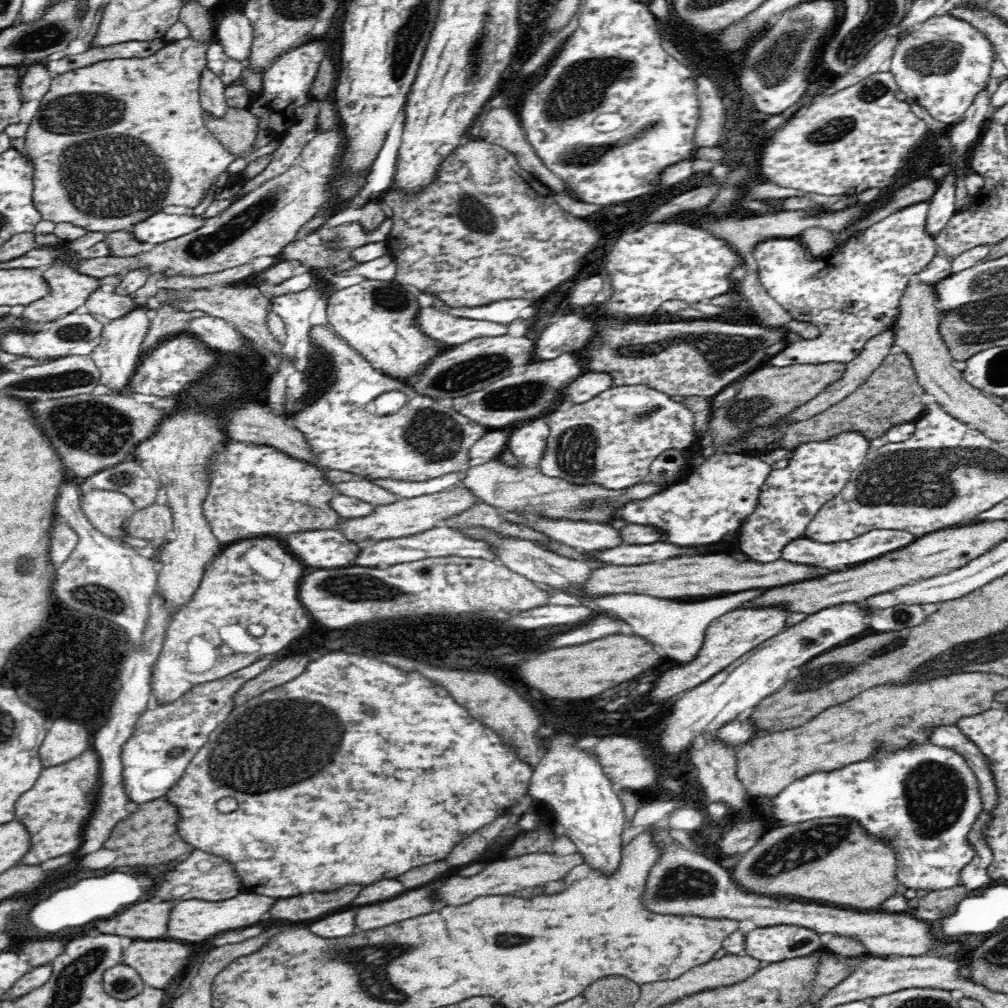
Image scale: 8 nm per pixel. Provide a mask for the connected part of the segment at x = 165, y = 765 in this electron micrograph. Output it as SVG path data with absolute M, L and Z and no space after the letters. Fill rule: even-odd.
M276 657L262 658L254 661L246 668L240 668L224 678L212 680L204 684L194 686L184 696L168 702L157 704L154 710L147 709L140 714L138 722L134 722L132 736L122 746L122 786L130 801L140 805L165 796L180 780L182 774L196 756L198 750L206 744L209 734L226 719L232 712L234 696L238 688L242 688L247 680L262 674L266 668L270 668ZM174 748L180 748L180 756L172 756L170 752Z

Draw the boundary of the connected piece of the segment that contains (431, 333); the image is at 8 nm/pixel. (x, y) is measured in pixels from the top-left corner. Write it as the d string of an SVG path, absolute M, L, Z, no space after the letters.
M420 307L417 325L443 349L451 349L466 342L506 335L511 324L502 325L480 320L460 318L438 308Z

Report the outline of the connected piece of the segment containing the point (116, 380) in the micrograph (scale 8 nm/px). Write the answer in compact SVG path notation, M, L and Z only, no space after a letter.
M135 306L134 310L112 320L111 324L104 325L101 342L89 355L101 372L99 385L110 388L112 394L120 394L129 388L130 378L136 372L139 359L142 357L141 346L151 325L152 314L145 306Z

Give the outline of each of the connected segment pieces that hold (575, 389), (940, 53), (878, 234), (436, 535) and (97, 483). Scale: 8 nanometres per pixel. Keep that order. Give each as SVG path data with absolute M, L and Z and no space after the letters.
M586 371L582 376L578 376L574 384L565 391L562 397L563 406L588 402L591 398L613 387L610 373Z
M948 14L933 16L898 39L889 70L910 102L924 106L934 120L956 125L974 96L988 86L992 62L994 50L986 35Z
M927 201L894 212L852 235L848 241L836 246L830 253L815 257L814 261L806 259L809 253L807 248L796 240L768 240L758 243L753 253L757 260L759 279L765 291L786 309L794 320L809 322L821 331L820 336L814 340L801 339L794 344L788 344L787 348L778 352L768 364L776 367L828 362L848 365L862 353L864 345L872 338L893 329L900 312L898 308L904 290L914 276L924 270L936 256L934 236L926 231L928 210Z
M434 527L430 530L421 532L420 534L394 538L388 540L376 541L374 545L360 548L354 564L364 567L378 567L378 564L402 564L402 562L414 562L414 560L422 560L434 556L461 556L462 558L483 558L484 560L497 560L498 555L490 549L488 543L478 539L472 539L468 535L464 535L462 531L450 527Z
M132 458L85 478L79 485L82 492L90 490L114 490L129 496L139 506L154 504L158 484Z

